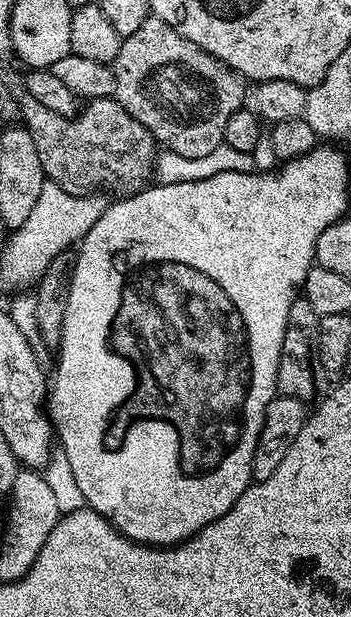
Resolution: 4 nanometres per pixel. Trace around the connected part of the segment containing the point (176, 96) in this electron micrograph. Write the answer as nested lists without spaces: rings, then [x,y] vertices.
[[[151,16],[144,21],[142,28],[138,28],[138,32],[134,32],[129,38],[121,41],[120,51],[115,62],[111,63],[111,68],[114,84],[116,85],[116,93],[114,95],[116,101],[122,104],[122,108],[126,108],[126,112],[130,112],[130,116],[134,116],[134,120],[138,120],[138,124],[142,124],[142,128],[146,128],[146,132],[152,134],[152,138],[156,143],[165,150],[172,150],[176,153],[177,158],[201,158],[208,155],[209,152],[214,152],[214,148],[218,148],[224,141],[226,120],[230,120],[230,116],[234,116],[234,112],[241,109],[246,102],[246,80],[237,70],[230,68],[222,60],[210,56],[205,50],[198,48],[198,44],[186,40],[186,36],[174,32],[174,28],[170,28],[170,24],[166,24],[162,20]]]

